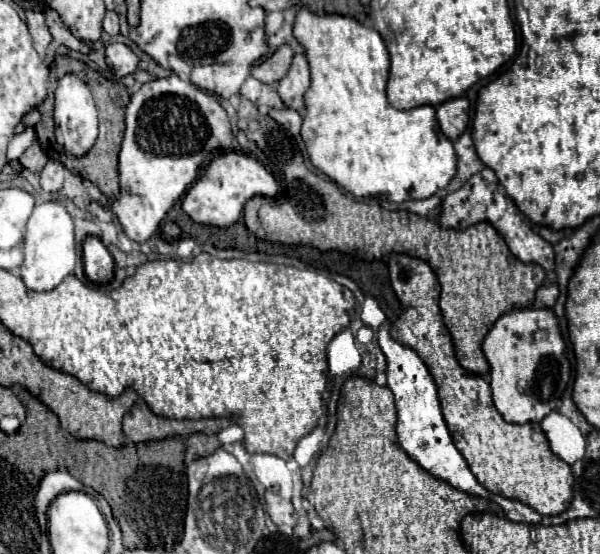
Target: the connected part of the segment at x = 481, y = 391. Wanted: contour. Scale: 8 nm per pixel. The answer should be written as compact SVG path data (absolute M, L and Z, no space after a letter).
M393 254L389 258L389 278L403 306L403 312L391 328L391 336L413 348L425 360L439 388L439 402L449 434L473 476L489 492L515 498L539 514L561 514L573 498L573 474L569 464L551 452L539 424L505 422L493 406L489 384L479 376L467 374L457 364L451 336L439 312L439 282L431 266L407 254Z

